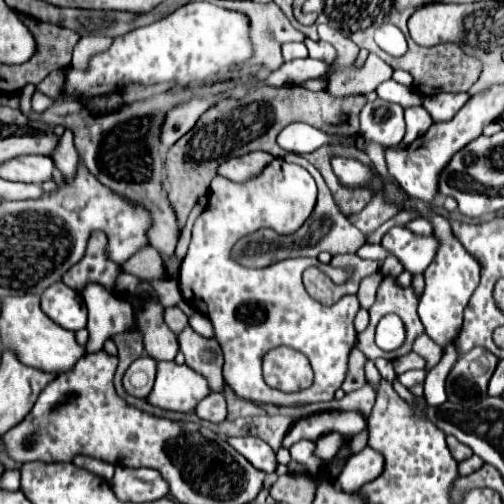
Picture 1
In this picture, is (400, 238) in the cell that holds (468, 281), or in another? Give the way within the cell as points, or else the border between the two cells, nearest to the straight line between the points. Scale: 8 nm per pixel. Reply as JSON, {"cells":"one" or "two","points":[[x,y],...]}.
{"cells":"two","points":[[423,274],[427,266],[430,266],[430,263],[434,261],[434,257],[439,249],[439,239],[433,234]]}

